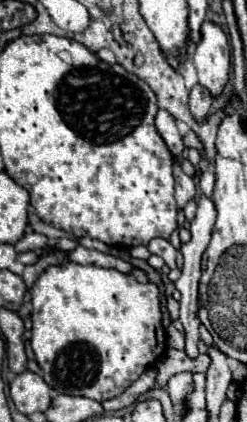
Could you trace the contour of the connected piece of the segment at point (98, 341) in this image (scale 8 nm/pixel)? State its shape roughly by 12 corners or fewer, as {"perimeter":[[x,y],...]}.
{"perimeter":[[72,261],[30,289],[58,393],[106,401],[166,353],[158,287]]}

